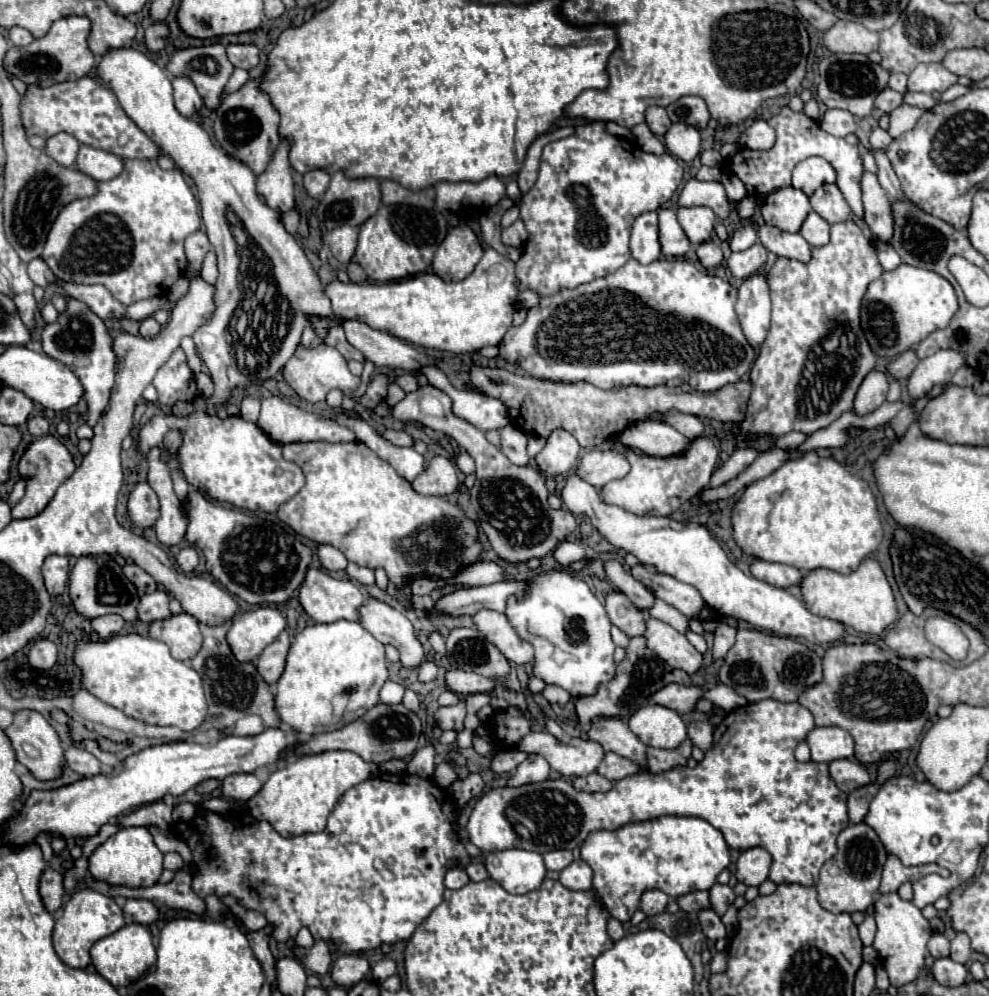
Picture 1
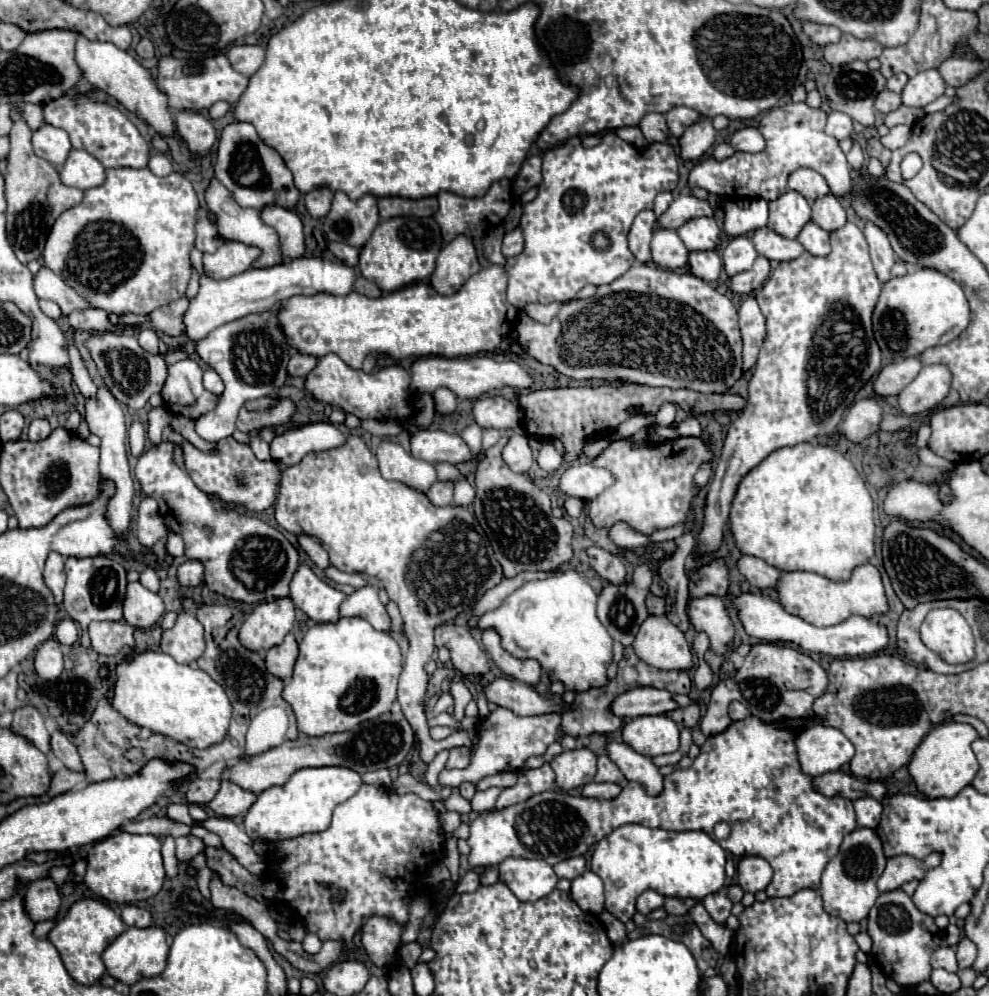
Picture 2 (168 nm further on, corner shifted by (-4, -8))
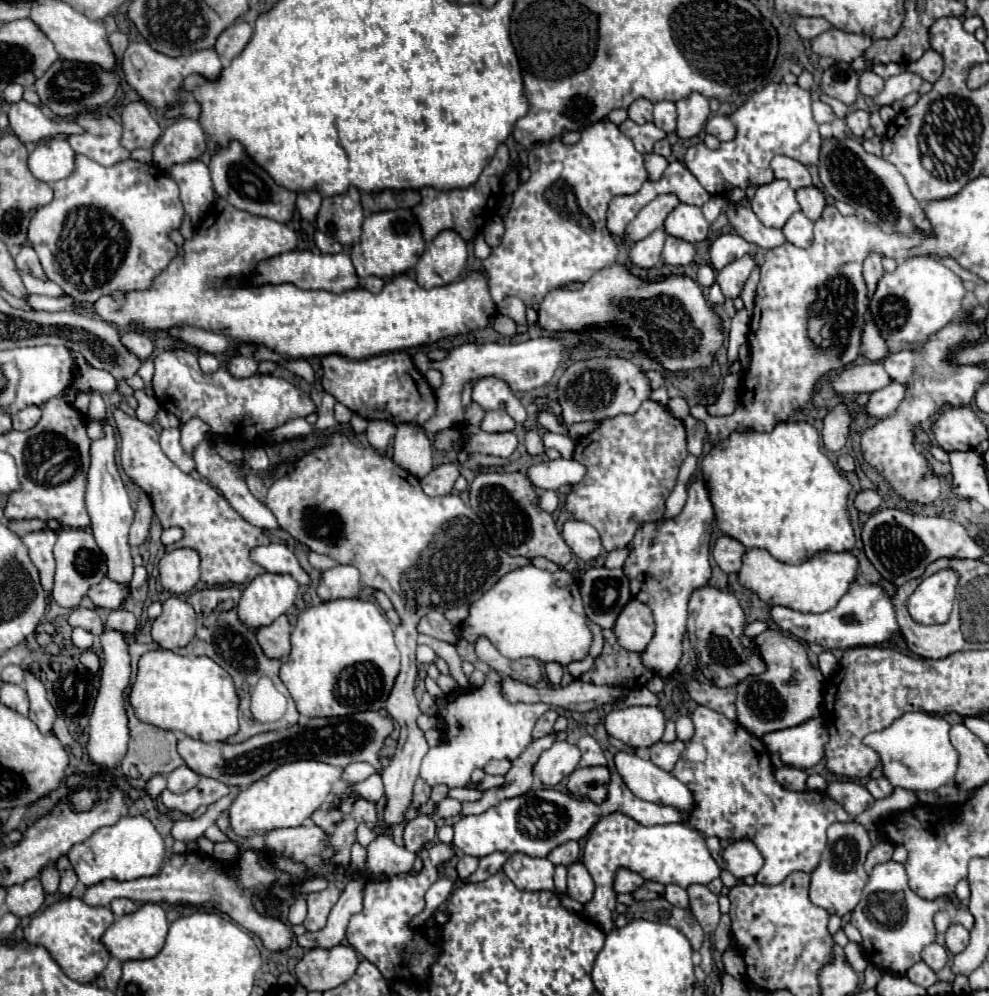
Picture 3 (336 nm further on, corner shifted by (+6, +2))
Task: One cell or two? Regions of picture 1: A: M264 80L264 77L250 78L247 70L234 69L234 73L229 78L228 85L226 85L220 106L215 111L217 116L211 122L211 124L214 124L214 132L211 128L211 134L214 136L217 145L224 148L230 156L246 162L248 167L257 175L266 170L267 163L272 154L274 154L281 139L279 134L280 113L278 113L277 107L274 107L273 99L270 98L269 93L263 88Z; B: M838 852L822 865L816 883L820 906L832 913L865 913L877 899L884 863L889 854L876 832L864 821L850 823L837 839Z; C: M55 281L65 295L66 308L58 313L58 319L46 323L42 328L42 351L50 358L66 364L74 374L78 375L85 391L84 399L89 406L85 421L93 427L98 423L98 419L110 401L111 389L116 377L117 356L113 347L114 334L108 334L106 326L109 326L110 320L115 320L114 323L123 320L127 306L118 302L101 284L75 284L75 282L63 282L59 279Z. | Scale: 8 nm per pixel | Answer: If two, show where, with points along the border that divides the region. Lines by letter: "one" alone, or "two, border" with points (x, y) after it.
A: two, border (249, 77), (238, 89), (223, 97)
B: one
C: two, border (65, 295), (68, 294), (80, 298), (95, 313), (108, 322)

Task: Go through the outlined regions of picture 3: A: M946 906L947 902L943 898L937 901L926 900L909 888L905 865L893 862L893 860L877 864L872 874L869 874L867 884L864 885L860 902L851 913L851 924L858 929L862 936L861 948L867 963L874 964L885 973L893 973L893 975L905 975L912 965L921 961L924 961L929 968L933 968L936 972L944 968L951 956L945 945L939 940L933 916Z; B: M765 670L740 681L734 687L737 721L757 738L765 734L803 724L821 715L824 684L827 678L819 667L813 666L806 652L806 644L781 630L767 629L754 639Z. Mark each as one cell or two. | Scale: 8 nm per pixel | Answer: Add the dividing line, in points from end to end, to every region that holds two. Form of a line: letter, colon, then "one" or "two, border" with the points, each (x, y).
A: two, border (938, 940), (928, 943), (921, 950), (921, 960)
B: one

